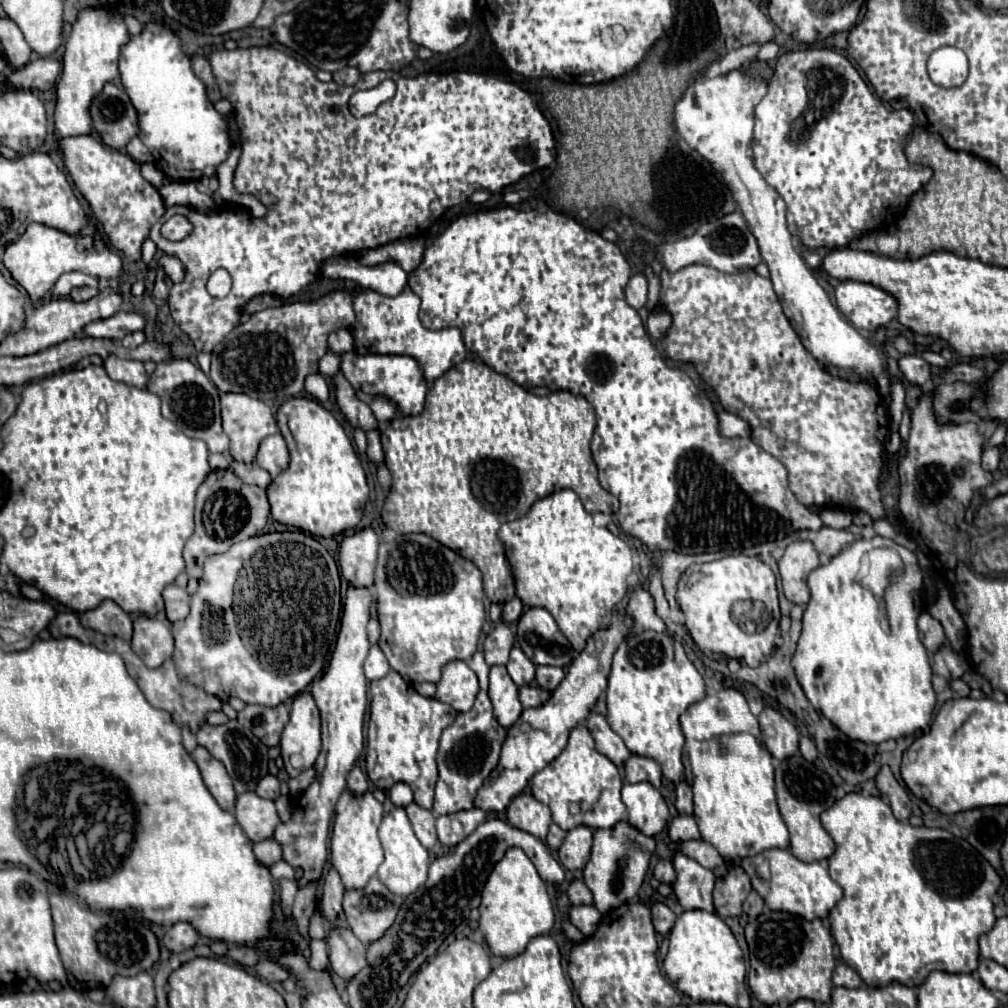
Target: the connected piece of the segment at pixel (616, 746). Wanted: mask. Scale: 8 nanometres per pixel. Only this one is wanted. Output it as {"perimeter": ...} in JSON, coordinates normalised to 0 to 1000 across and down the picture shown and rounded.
{"perimeter":[[[587,706],[583,710],[583,724],[587,726],[593,746],[597,746],[599,750],[603,750],[613,762],[619,762],[619,756],[627,750],[625,744],[621,742],[619,734],[603,720],[601,712],[597,708]]]}

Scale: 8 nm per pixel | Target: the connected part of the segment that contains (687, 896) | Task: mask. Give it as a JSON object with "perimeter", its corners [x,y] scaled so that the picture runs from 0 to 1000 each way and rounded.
{"perimeter":[[[671,847],[669,849],[669,861],[673,867],[673,873],[669,875],[669,885],[673,889],[673,895],[679,903],[700,903],[708,905],[708,893],[706,883],[710,869],[706,863],[700,863],[690,853]]]}

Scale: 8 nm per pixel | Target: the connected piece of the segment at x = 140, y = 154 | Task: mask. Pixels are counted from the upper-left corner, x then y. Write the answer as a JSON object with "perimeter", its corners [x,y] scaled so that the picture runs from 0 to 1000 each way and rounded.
{"perimeter":[[[131,137],[131,139],[127,141],[127,145],[125,145],[125,151],[127,151],[135,161],[139,161],[139,163],[151,161],[151,153],[149,153],[147,147],[139,141],[139,137]]]}

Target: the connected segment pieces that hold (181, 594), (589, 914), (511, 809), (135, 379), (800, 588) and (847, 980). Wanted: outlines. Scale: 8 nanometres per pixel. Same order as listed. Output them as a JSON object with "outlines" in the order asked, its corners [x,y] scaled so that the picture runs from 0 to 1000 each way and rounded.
{"outlines":[[[[167,579],[161,587],[163,597],[165,597],[165,613],[169,617],[183,615],[188,605],[188,591],[185,585],[177,583],[175,579]]],[[[567,899],[563,909],[579,929],[587,929],[595,915],[595,905],[589,899]]],[[[528,788],[512,790],[504,798],[502,812],[504,812],[506,817],[510,817],[510,821],[526,825],[528,829],[534,829],[536,833],[542,831],[544,819],[548,815],[546,802],[538,796],[534,796]]],[[[109,351],[103,357],[103,365],[111,377],[117,377],[123,381],[133,381],[135,385],[145,383],[147,371],[145,371],[141,359],[129,359],[129,357],[121,357],[121,355]]],[[[786,538],[778,552],[772,558],[774,563],[774,573],[776,573],[776,583],[778,591],[792,599],[798,601],[804,595],[804,585],[802,585],[802,569],[812,562],[812,548],[808,546],[806,538]]],[[[833,954],[825,966],[825,974],[827,978],[837,978],[837,980],[853,980],[855,978],[855,970],[849,966],[849,962],[845,962],[841,956]]]]}

